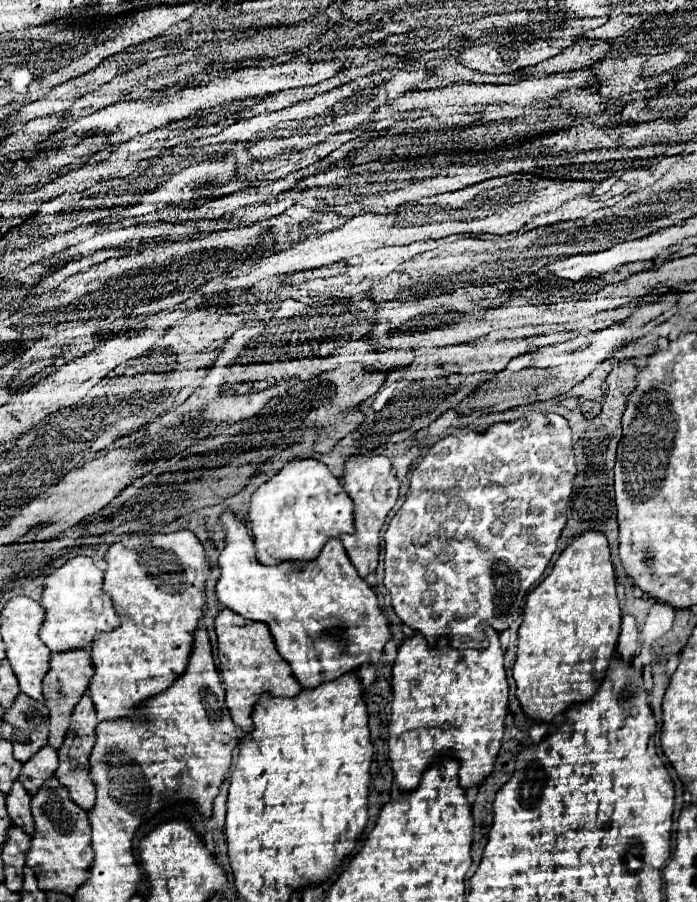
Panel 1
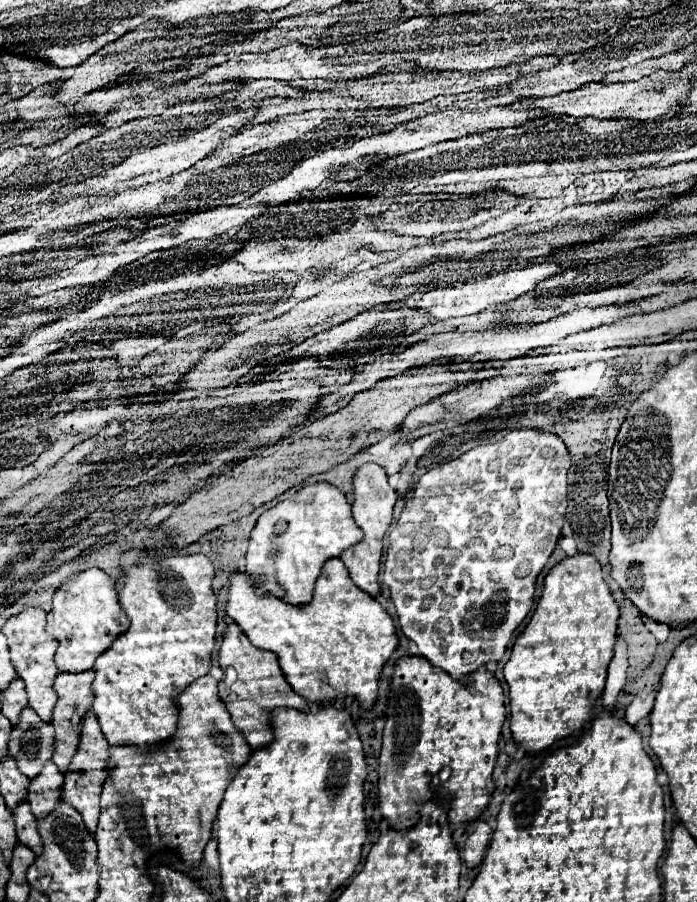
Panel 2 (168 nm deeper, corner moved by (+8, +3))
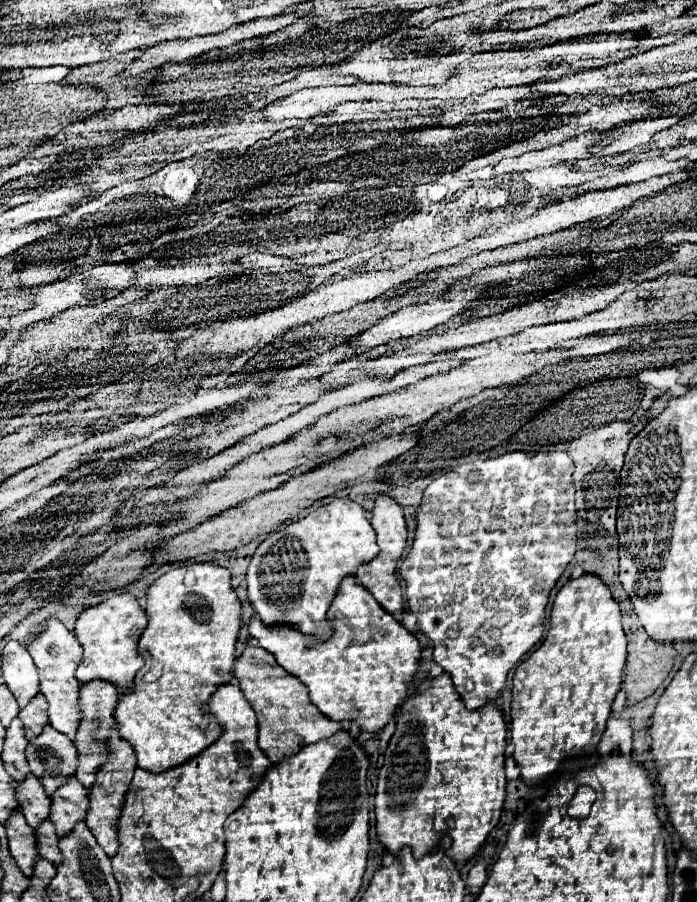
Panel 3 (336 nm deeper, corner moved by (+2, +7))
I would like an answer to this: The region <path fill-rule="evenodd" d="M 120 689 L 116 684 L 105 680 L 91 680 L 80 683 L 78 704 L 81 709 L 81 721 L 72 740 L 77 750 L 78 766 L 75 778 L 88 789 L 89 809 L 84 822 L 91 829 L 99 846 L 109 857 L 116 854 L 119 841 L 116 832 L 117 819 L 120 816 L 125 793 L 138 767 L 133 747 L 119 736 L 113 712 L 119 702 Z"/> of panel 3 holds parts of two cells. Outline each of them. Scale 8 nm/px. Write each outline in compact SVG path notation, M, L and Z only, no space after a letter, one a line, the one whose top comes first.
M91 680L89 683L80 683L78 704L81 709L81 721L72 740L77 750L78 766L75 778L81 781L83 787L91 788L94 784L95 772L108 760L105 743L109 739L112 729L116 729L113 712L119 702L120 689L116 684L105 680Z
M112 729L109 739L105 743L108 760L95 772L94 784L88 788L89 809L84 822L91 829L99 846L109 857L116 854L119 841L116 832L117 819L120 816L125 793L133 779L134 771L138 767L133 747L119 736L119 731Z

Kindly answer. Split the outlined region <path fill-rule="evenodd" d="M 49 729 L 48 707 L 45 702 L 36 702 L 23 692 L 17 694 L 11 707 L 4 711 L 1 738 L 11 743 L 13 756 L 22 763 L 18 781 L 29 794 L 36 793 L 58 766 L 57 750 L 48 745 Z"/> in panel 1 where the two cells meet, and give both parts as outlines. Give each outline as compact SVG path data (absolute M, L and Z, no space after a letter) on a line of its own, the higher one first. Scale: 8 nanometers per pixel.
M23 692L17 694L12 700L11 707L4 711L1 724L1 738L12 745L13 756L22 764L39 751L40 747L48 745L50 724L48 722L48 707L45 702L36 702Z
M45 745L22 764L18 781L29 794L36 793L48 776L54 774L58 766L57 750Z

